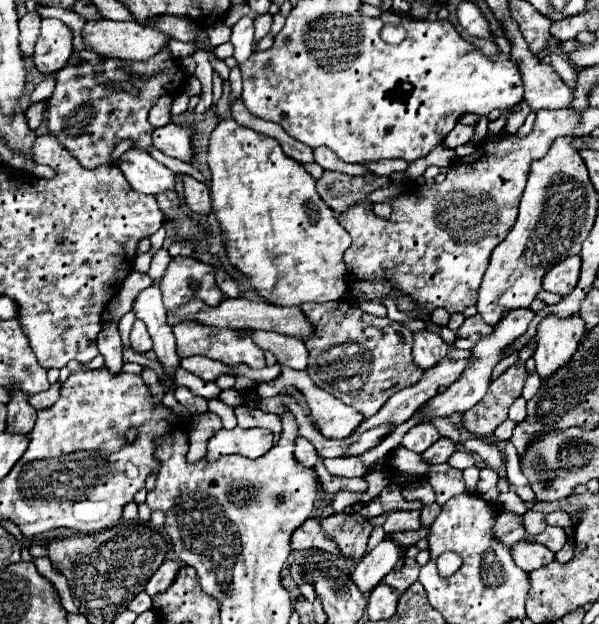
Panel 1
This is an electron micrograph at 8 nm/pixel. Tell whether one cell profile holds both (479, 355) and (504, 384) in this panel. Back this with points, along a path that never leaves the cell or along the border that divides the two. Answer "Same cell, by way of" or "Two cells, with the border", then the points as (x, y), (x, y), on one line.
Two cells, with the border (464, 414), (483, 399), (487, 392), (487, 389), (489, 388), (491, 379)

